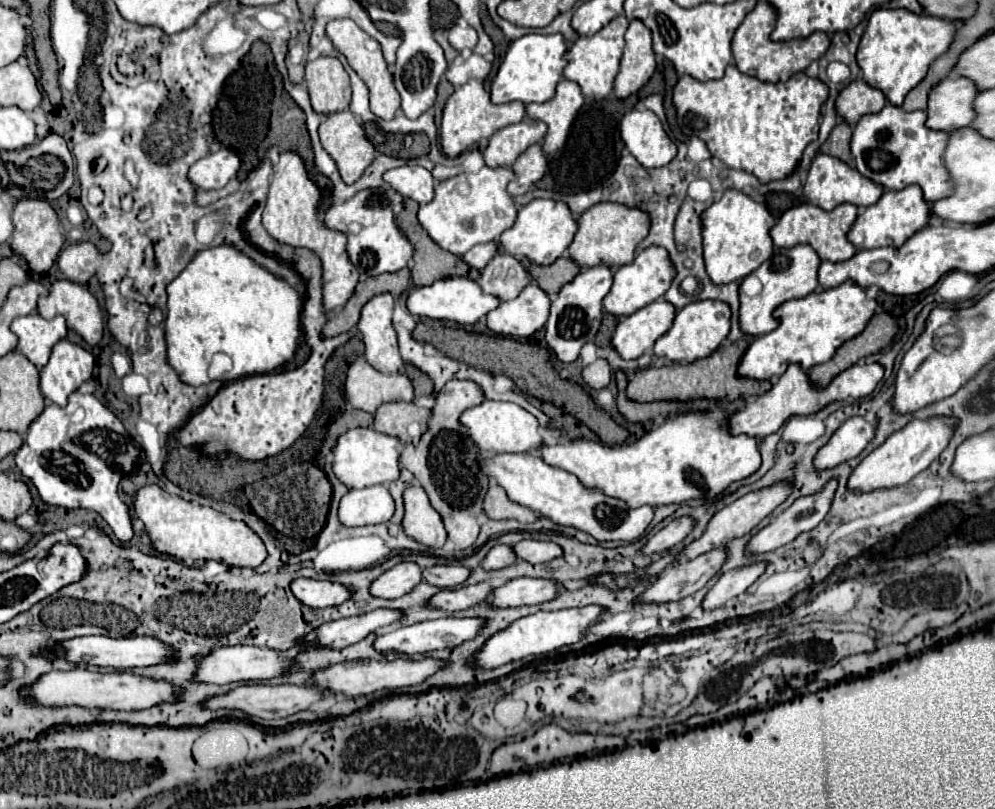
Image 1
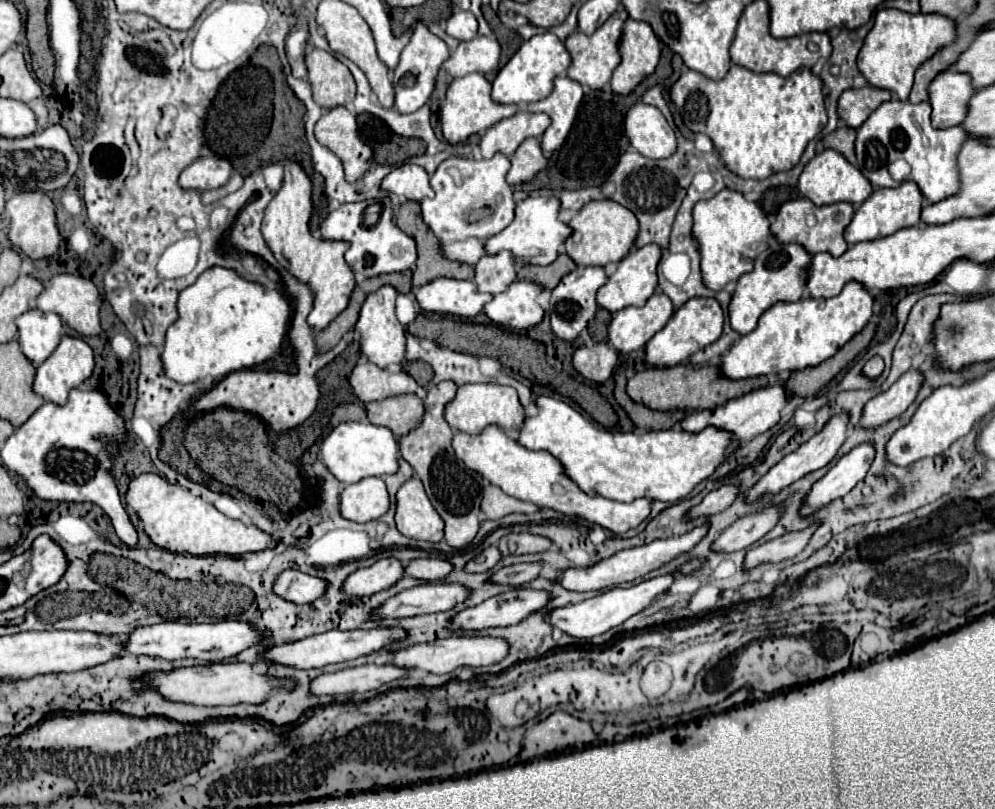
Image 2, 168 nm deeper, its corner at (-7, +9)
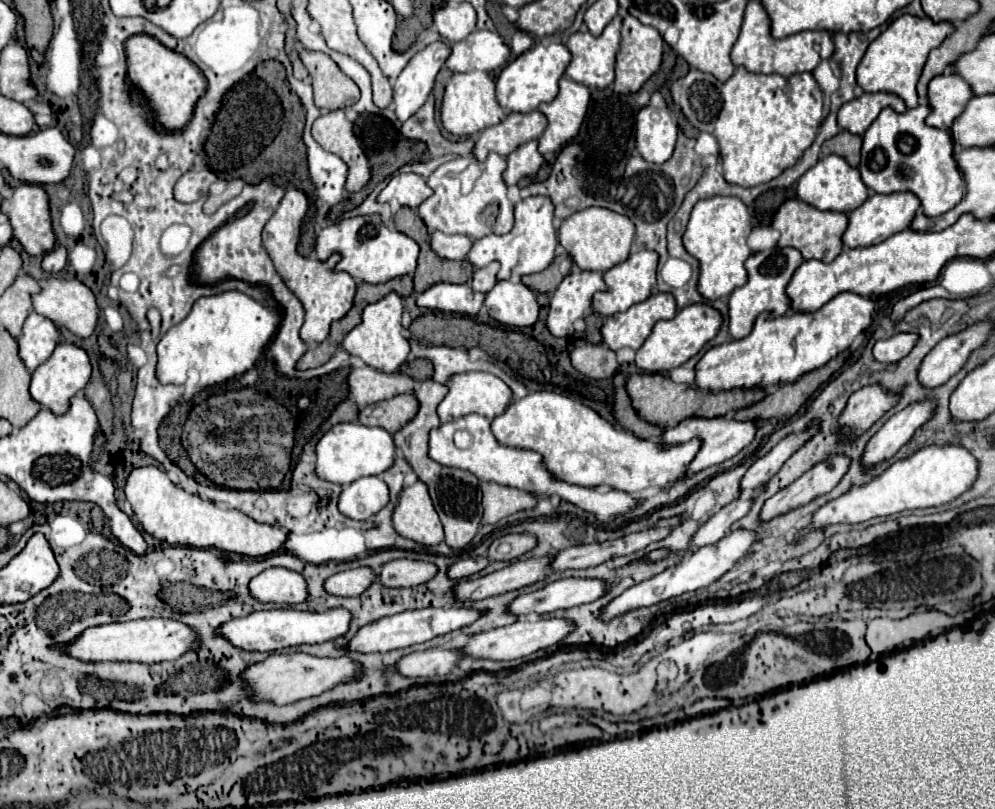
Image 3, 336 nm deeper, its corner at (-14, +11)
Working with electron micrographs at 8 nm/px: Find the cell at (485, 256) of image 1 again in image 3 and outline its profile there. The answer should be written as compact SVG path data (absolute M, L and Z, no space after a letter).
M430 232L430 248L446 260L464 260L472 248L472 240L460 234L444 234L444 232Z

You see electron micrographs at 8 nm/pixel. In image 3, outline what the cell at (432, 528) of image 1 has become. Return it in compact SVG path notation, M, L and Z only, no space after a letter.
M416 482L400 492L398 506L392 514L394 530L418 544L436 546L444 540L444 528L432 506L426 484Z

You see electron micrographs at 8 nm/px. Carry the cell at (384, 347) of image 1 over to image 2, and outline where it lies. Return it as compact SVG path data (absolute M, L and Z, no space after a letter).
M381 286L377 292L367 296L357 320L357 330L361 332L361 350L379 368L401 364L405 360L405 330L395 316L395 298L397 290L393 286Z

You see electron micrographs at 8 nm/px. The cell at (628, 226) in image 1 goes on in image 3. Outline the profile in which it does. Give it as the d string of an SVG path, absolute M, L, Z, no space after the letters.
M586 208L568 216L558 228L558 244L572 256L580 270L606 272L608 268L624 262L634 242L634 224L630 218L620 216L606 208Z

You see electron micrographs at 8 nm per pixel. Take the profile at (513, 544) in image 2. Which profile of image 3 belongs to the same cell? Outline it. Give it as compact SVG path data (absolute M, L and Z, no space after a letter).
M506 534L490 544L488 558L512 562L512 560L520 558L522 554L530 552L534 546L536 546L536 538L530 534Z

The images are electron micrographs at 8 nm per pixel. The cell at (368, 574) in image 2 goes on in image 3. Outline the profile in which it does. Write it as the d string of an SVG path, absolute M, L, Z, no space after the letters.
M366 566L344 570L330 576L324 582L324 590L332 596L360 596L374 582L374 578L376 574Z

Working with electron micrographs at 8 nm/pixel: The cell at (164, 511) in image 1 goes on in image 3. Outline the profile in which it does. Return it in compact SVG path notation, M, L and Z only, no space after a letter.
M156 466L134 468L126 478L124 494L132 504L142 530L160 542L194 548L218 548L252 558L272 554L286 542L286 532L282 532L278 526L258 524L238 510L220 510L212 502L206 502L196 494L188 494L172 484L166 472Z

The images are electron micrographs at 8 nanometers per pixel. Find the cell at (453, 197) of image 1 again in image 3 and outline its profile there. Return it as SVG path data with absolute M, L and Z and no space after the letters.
M490 152L484 162L476 158L456 158L436 168L426 184L434 194L418 206L418 216L428 230L440 230L444 234L466 234L470 238L484 238L486 234L506 234L514 224L514 206L506 196L506 184L502 172L506 168L504 156Z

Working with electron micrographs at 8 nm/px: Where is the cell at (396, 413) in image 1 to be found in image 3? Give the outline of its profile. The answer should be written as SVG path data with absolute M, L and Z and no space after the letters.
M400 394L390 400L382 400L366 406L358 414L358 422L364 426L378 426L386 432L398 432L408 420L412 420L418 412L418 402L414 394Z

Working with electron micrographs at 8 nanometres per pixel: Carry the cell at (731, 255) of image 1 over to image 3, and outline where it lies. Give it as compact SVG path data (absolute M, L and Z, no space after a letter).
M712 196L700 200L688 220L686 232L682 236L682 244L690 256L700 262L698 276L698 292L708 300L718 300L722 296L730 296L730 292L748 280L748 272L744 268L746 258L752 254L746 238L752 230L750 214L746 204L734 196Z

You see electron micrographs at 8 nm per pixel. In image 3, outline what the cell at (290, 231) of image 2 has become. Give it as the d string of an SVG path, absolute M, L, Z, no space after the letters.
M296 188L286 190L276 212L272 214L272 218L266 222L266 226L262 230L262 244L270 256L276 272L288 286L288 290L292 294L296 294L296 298L304 306L306 314L304 314L300 338L306 344L320 344L328 336L330 324L334 320L344 318L346 312L352 308L354 294L356 294L356 282L346 272L334 272L334 264L338 262L336 254L330 256L326 262L320 262L320 260L304 258L296 252L298 238L300 238L300 222L302 222L306 210L308 210L308 198L304 196L304 192L300 192Z

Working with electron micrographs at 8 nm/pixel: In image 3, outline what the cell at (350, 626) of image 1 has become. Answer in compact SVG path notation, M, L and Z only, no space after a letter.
M546 554L542 558L518 560L488 576L460 582L456 586L458 600L484 600L488 596L498 596L508 590L520 590L524 586L542 582L552 572L550 570L552 560L554 560L554 554Z

